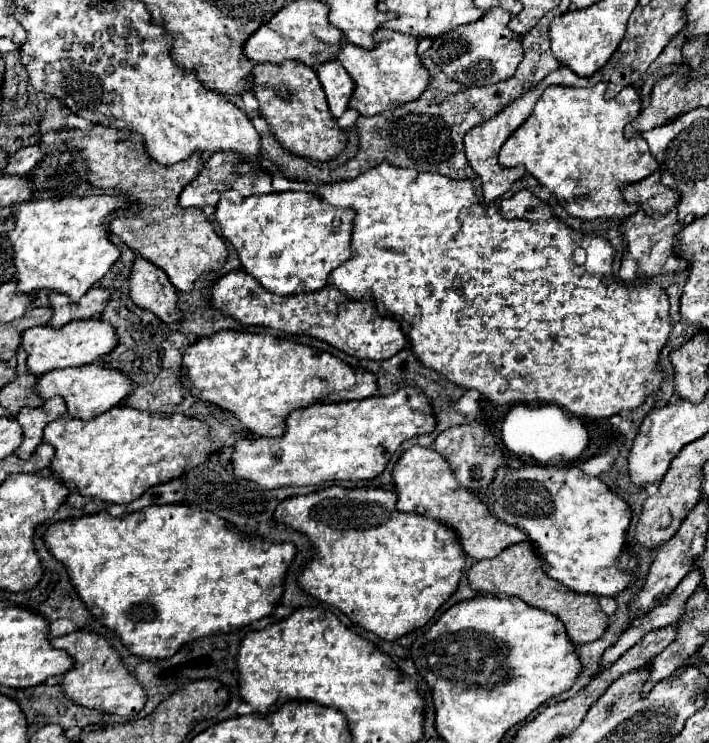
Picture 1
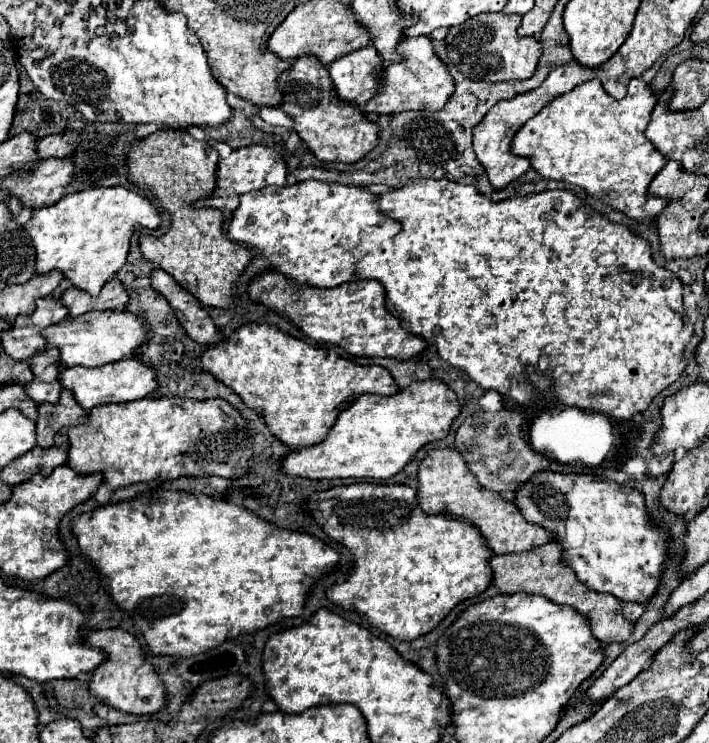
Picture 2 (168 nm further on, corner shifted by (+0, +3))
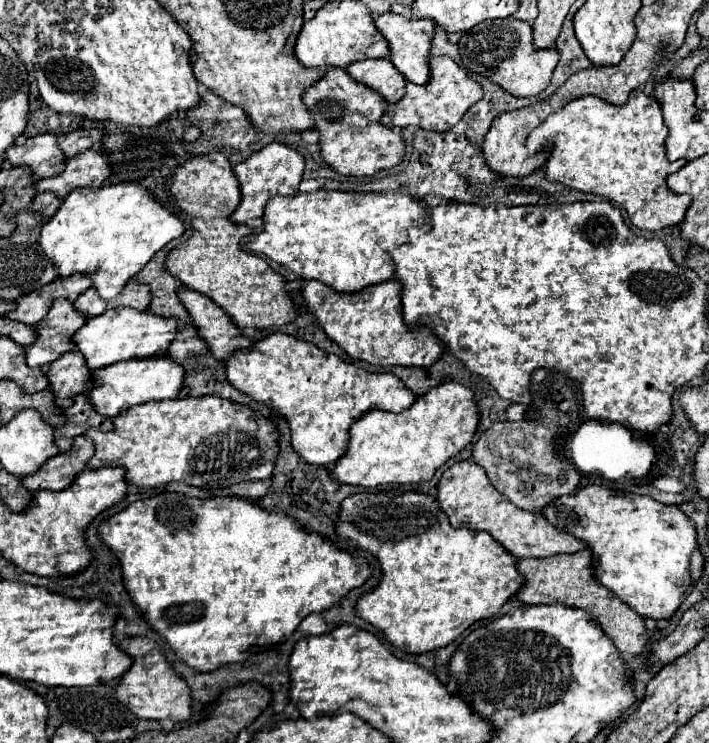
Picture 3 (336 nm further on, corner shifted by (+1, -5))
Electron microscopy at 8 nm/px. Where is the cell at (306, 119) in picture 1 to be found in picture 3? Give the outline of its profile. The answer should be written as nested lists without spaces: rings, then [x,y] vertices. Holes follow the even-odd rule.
[[[331,67],[321,81],[317,81],[303,95],[303,103],[315,113],[317,131],[321,135],[321,157],[341,175],[369,177],[377,171],[399,165],[405,157],[405,141],[399,133],[381,125],[381,117],[389,103],[375,95],[369,87],[347,77],[345,69]]]

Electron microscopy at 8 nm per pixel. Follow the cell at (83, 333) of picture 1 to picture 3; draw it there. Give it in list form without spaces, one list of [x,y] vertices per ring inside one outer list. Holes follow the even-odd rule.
[[[127,307],[109,309],[103,315],[89,317],[85,327],[81,327],[73,339],[75,347],[83,351],[87,365],[91,369],[109,367],[123,359],[141,359],[141,357],[153,357],[153,355],[167,355],[169,345],[173,343],[177,333],[177,319],[175,317],[161,317],[147,311],[135,311]]]

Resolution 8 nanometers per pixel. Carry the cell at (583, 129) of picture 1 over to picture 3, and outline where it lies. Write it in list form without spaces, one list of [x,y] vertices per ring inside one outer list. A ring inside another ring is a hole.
[[[635,89],[625,105],[611,105],[591,95],[569,101],[531,131],[525,147],[529,153],[537,153],[553,145],[547,161],[547,179],[583,193],[601,195],[623,207],[641,231],[659,231],[683,223],[691,205],[691,195],[675,195],[667,187],[667,175],[687,165],[687,161],[667,159],[667,135],[659,101]]]

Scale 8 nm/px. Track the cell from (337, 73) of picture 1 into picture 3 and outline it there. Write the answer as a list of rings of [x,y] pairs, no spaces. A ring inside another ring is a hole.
[[[365,59],[351,63],[345,71],[359,83],[381,93],[389,103],[397,103],[405,95],[407,81],[389,59]]]

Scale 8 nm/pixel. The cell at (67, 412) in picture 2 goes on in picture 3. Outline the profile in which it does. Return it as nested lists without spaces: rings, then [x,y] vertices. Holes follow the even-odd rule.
[[[77,395],[75,397],[75,405],[71,405],[65,411],[65,417],[69,419],[63,427],[55,429],[55,443],[59,445],[61,451],[69,451],[73,445],[73,439],[77,435],[83,435],[89,427],[99,427],[101,431],[109,431],[113,427],[113,421],[105,415],[99,415],[87,395]]]

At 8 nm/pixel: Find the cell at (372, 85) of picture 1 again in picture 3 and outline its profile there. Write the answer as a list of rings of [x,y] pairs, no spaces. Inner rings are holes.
[[[431,57],[431,79],[427,85],[415,85],[407,83],[407,93],[401,101],[389,107],[387,115],[383,117],[383,123],[389,127],[405,129],[409,125],[421,127],[427,131],[449,131],[459,119],[463,119],[465,111],[475,105],[483,97],[481,85],[467,75],[465,69],[461,69],[453,59],[449,57]]]

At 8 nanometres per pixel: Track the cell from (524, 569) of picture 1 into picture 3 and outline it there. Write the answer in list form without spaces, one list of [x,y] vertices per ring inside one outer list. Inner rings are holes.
[[[589,549],[571,555],[545,557],[545,559],[519,559],[519,573],[525,579],[525,587],[517,593],[517,599],[521,599],[525,605],[561,603],[567,607],[585,609],[597,617],[603,631],[611,639],[615,639],[615,645],[625,657],[639,657],[649,641],[649,631],[645,627],[645,621],[627,603],[623,603],[613,591],[597,583],[591,561],[593,555]]]

